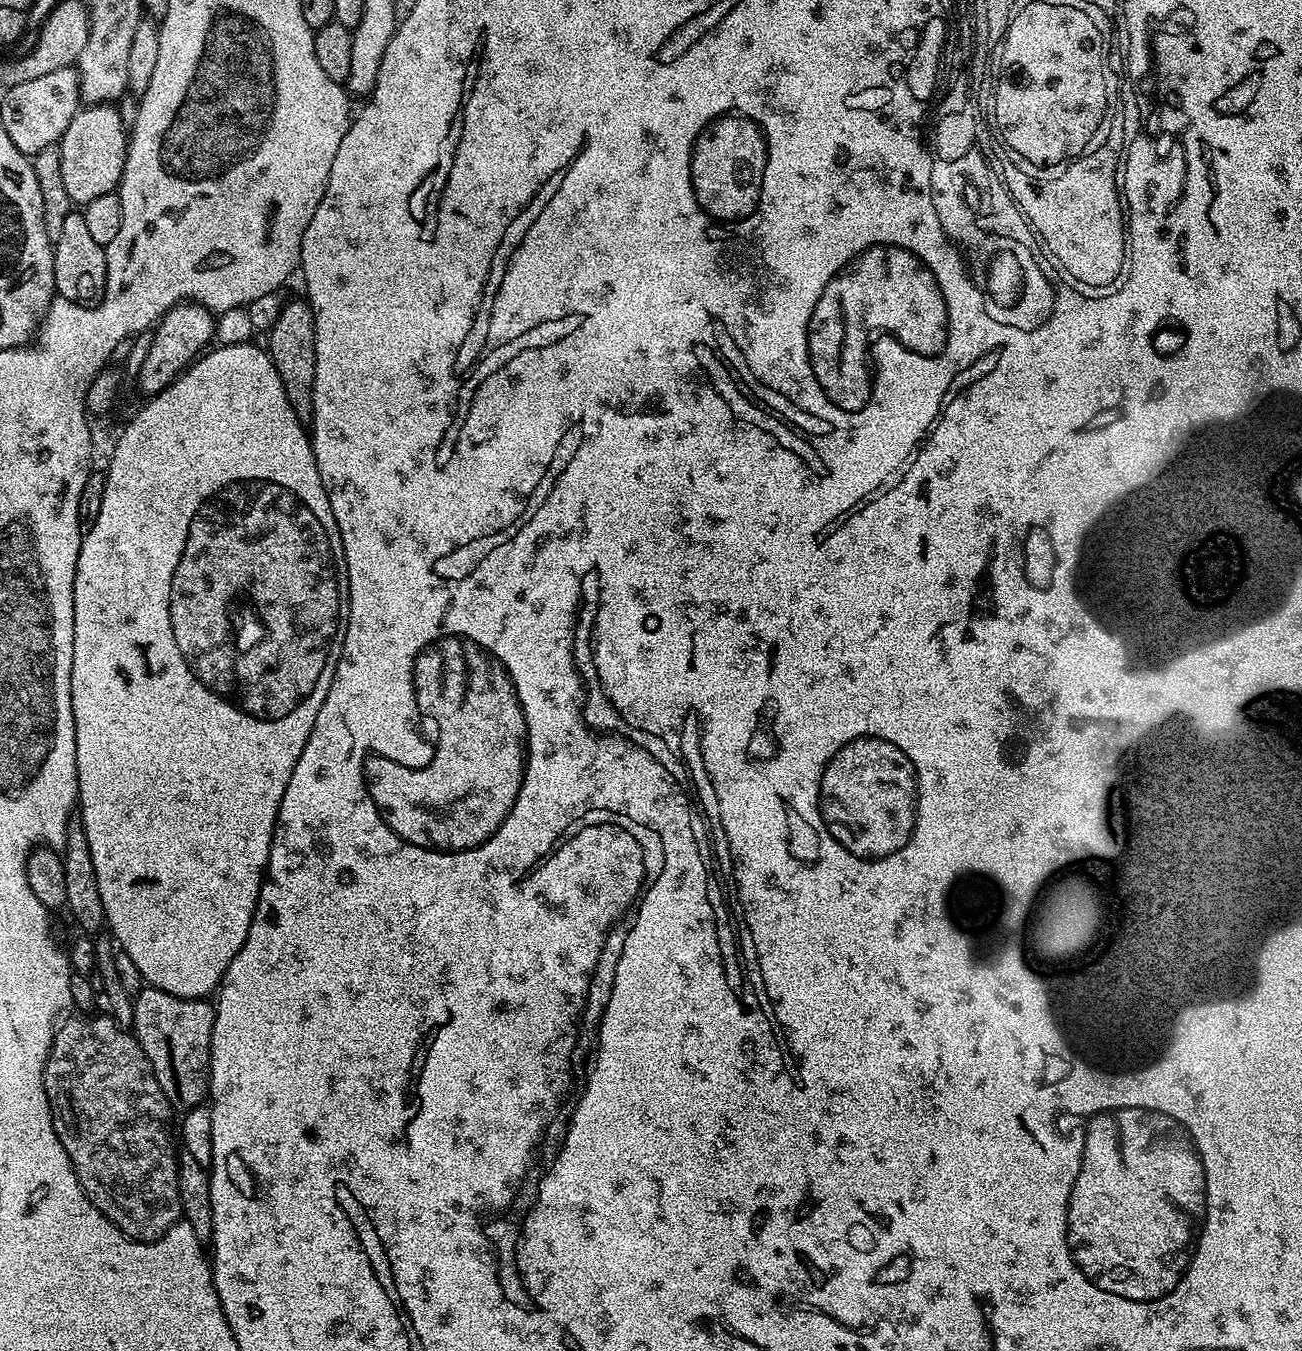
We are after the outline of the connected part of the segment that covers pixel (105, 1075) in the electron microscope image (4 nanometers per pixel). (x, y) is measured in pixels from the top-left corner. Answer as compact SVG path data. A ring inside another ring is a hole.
M108 1014L95 1016L96 1015L93 1015L91 1018L80 1018L84 1020L66 1021L67 1019L65 1019L63 1023L57 1027L53 1035L52 1049L50 1050L48 1061L44 1067L44 1089L46 1090L46 1098L50 1102L54 1130L58 1134L58 1138L62 1142L62 1146L68 1156L76 1156L76 1148L80 1148L80 1144L76 1144L76 1140L88 1140L88 1136L76 1136L76 1132L84 1132L84 1124L104 1124L104 1132L108 1132L108 1148L140 1148L140 1156L156 1156L156 1164L160 1164L160 1172L156 1172L156 1180L152 1180L152 1176L148 1176L148 1188L152 1188L152 1192L156 1192L156 1200L160 1200L160 1204L164 1204L164 1208L168 1208L168 1212L160 1212L160 1216L164 1216L164 1224L174 1224L177 1220L181 1219L182 1214L176 1210L176 1199L179 1198L177 1172L178 1152L177 1149L172 1149L171 1140L172 1134L174 1136L174 1126L172 1130L173 1106L166 1098L166 1094L162 1094L162 1086L158 1086L158 1078L154 1074L154 1066L150 1066L150 1058L146 1058L146 1054L142 1050L142 1046L136 1040L135 1035L133 1035L131 1031L120 1028Z

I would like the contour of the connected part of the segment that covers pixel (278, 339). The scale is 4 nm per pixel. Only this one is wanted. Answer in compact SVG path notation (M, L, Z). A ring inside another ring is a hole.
M307 299L292 300L281 303L280 313L272 328L267 329L268 357L274 362L274 370L278 370L278 378L282 378L282 390L286 390L286 398L290 398L290 406L294 406L294 414L298 414L301 424L308 426L312 422L314 410L314 366L316 365L316 319L312 306Z

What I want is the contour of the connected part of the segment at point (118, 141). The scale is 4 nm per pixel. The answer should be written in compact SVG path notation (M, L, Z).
M94 104L84 106L66 126L58 145L62 158L62 186L66 186L66 194L72 199L73 205L83 206L94 202L94 198L102 198L102 194L116 192L120 180L124 176L124 163L128 157L129 133L126 131L126 120L115 112L112 104Z

